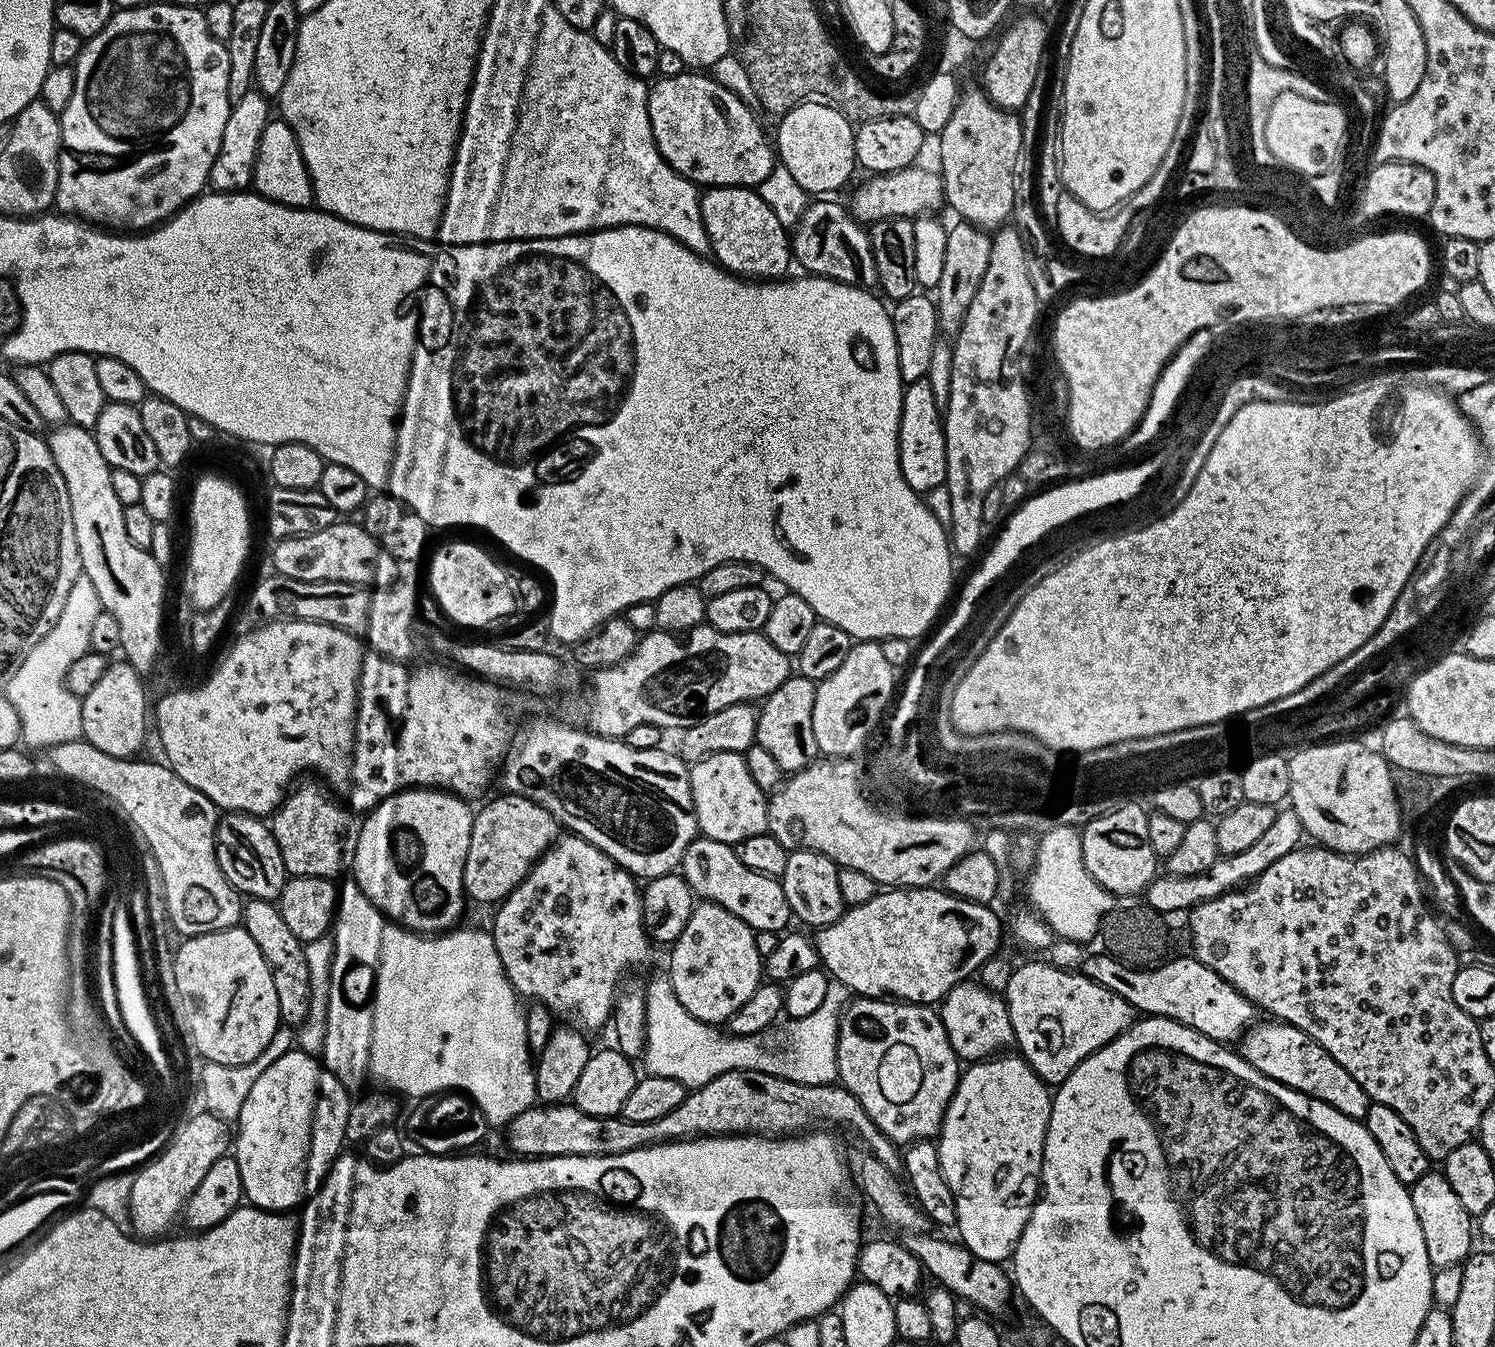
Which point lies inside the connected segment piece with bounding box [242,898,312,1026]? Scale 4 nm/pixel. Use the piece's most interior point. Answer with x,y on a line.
286,956

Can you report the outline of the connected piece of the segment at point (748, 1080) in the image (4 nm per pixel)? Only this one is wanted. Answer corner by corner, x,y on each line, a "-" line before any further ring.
730,1070
726,1074
718,1074
718,1078
706,1082
706,1086
691,1089
682,1103
670,1110
670,1114
662,1114
662,1118
654,1118
654,1122
630,1122
623,1115
586,1114
572,1102
541,1103
522,1110
522,1114
509,1121
503,1132
512,1151
509,1153
520,1158
539,1158
624,1154
626,1150
647,1144
701,1136
759,1134
779,1138
785,1134
800,1134
817,1126
832,1126
828,1124
845,1124
853,1128
888,1168
895,1169
901,1163
902,1156
897,1145
881,1134
860,1105
860,1100
839,1083
810,1086
758,1070

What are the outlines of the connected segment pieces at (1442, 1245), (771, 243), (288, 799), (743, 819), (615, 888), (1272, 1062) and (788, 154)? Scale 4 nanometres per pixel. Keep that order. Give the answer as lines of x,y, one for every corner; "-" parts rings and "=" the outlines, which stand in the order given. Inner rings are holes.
1429,1170
1410,1185
1414,1214
1418,1214
1418,1226
1422,1226
1422,1242
1426,1242
1426,1254
1433,1269
1463,1265
1469,1252
1473,1251
1472,1232
1474,1236
1474,1218
1462,1206
1458,1194
1454,1194
1450,1182
1443,1171
=
705,187
700,197
702,222
706,226
711,255
725,268
741,278
778,280
785,275
788,263
793,263
790,232
778,222
777,215
750,188
=
296,788
285,795
270,817
270,827
282,850
284,871
288,876
326,876
347,873
358,850
361,821
347,803
323,796
316,788
=
738,752
710,754
691,765
688,770
692,812
696,816
697,829
714,842
735,845
742,838
754,838
754,834
768,831
768,796
750,778
743,755
=
564,834
557,839
556,843
551,844
544,851
540,861
529,870
526,878
506,899
500,901
495,909
496,917
492,920
490,931
494,938
494,946
498,950
498,958
504,967
506,978
514,986
517,996
525,1001
537,1000
540,1004
545,1004
552,1012
557,1012
560,1016
573,1016
575,1023
581,1029
600,1028
605,1023
609,1023
612,1015
612,1006
616,1002
616,990
620,987
622,981
629,975
630,968
640,968
652,956
653,941
649,940
648,932
642,922
642,902
640,894
642,888
638,883
637,877
632,876
625,868
619,868
598,846
586,842
581,836
=
1268,1022
1272,1024
1253,1023
1239,1037
1239,1055
1254,1070
1258,1070
1263,1076
1268,1076
1271,1080
1276,1080
1279,1084
1284,1084
1288,1088
1293,1088
1295,1092
1301,1092
1311,1096
1313,1100
1321,1100
1329,1104
1334,1110
1346,1114
1352,1120
1363,1121
1368,1113
1370,1103
1367,1094
1350,1078
1350,1074
1318,1042
1314,1042
1302,1030
1298,1030
1293,1024
1283,1022
=
799,104
779,117
777,124
780,125
776,128
776,136
774,132
774,151
779,163
790,170
791,177
807,194
836,194
836,191
851,178
852,171
857,171
854,150
856,133
853,121
842,115
836,108
821,104

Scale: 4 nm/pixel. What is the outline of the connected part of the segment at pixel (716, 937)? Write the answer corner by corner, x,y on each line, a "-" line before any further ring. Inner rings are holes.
700,902
693,907
690,922
686,922
686,930
682,930
682,934
678,934
670,946
672,957
669,958
666,969
678,1002
686,1006
691,1016
704,1024
723,1025
734,1014
734,1010
738,1010
738,1006
742,1006
742,1002
754,994
762,982
762,957
758,954
758,946
754,946
755,937
756,933
750,926
746,926
746,922
742,922
742,918
730,914
730,910
722,906

